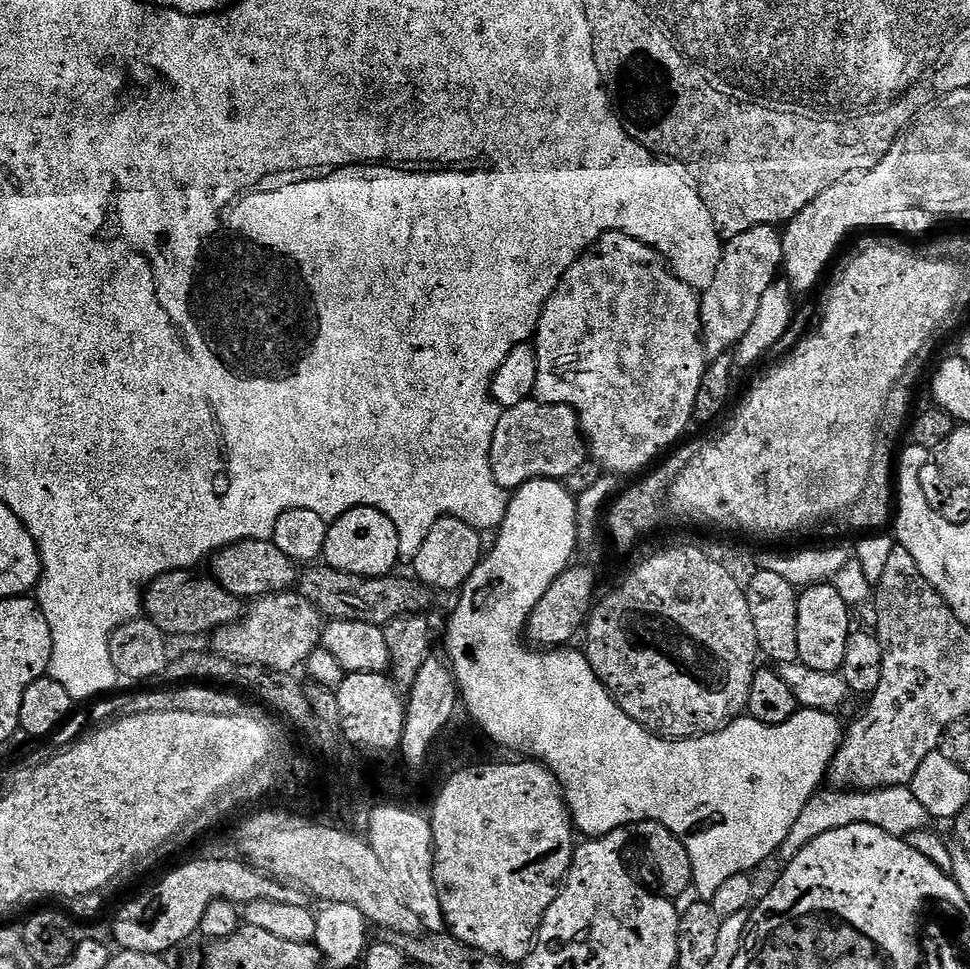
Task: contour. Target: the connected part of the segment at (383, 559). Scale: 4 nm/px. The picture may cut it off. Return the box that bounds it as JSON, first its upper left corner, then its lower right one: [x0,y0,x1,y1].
[322,507,400,576]

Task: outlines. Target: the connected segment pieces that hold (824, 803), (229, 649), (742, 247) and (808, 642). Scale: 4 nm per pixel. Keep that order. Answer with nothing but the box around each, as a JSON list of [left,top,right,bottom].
[[778,786,930,862],[211,590,326,674],[700,224,784,362],[794,583,854,672]]

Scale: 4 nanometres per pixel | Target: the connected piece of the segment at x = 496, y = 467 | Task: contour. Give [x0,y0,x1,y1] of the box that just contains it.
[490,398,590,490]

